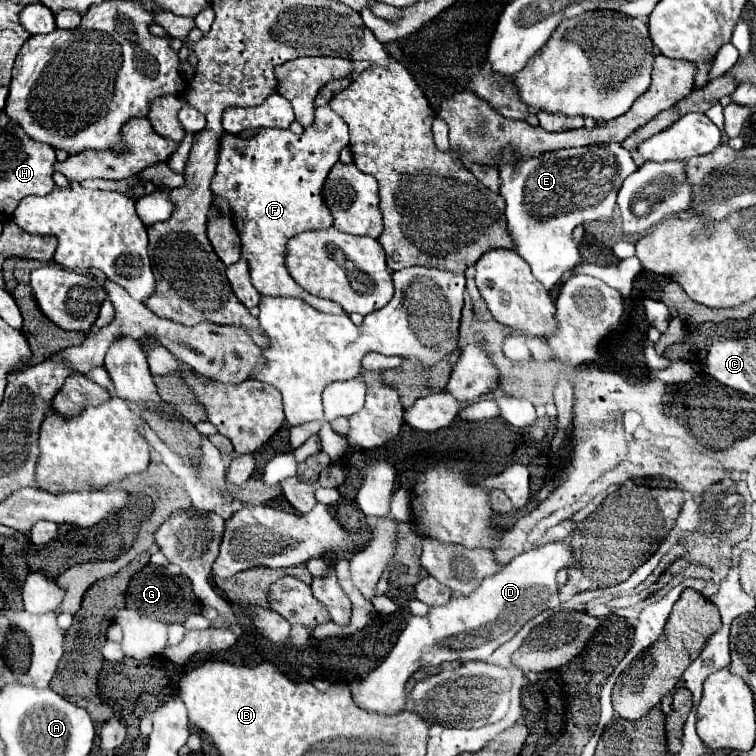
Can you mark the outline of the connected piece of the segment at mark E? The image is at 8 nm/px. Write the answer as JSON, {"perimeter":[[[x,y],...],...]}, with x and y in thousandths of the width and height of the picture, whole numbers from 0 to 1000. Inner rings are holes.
{"perimeter":[[[799,189],[799,192],[780,192],[780,194],[754,194],[754,197],[738,197],[728,202],[704,205],[693,213],[685,210],[685,197],[677,192],[669,192],[661,197],[661,258],[669,266],[669,290],[672,290],[672,306],[683,319],[685,337],[704,353],[706,366],[722,380],[730,382],[741,366],[757,356],[767,345],[765,327],[757,321],[757,306],[767,295],[788,292],[788,290],[804,290],[815,271],[817,250],[823,247],[825,237],[844,224],[844,218],[836,213],[833,200],[823,197],[817,189]]]}

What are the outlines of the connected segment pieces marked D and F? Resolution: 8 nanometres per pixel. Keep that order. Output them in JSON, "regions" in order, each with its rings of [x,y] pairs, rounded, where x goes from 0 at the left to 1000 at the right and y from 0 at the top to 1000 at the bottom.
{"regions":[[[[728,716],[680,737],[659,761],[643,763],[619,790],[598,790],[590,800],[571,803],[563,816],[542,816],[516,866],[481,898],[466,903],[466,925],[474,935],[503,946],[524,946],[537,933],[537,901],[561,880],[587,874],[640,874],[653,858],[677,845],[704,816],[741,800],[735,758],[759,750],[754,716]]],[[[437,139],[418,144],[415,165],[405,168],[399,179],[381,176],[381,171],[378,173],[376,171],[341,171],[339,179],[328,184],[317,179],[307,179],[307,176],[294,176],[286,231],[278,247],[283,258],[304,266],[304,290],[310,292],[310,300],[315,303],[315,311],[320,319],[320,340],[328,348],[331,369],[341,388],[362,390],[362,393],[397,393],[426,414],[439,414],[439,417],[458,414],[444,398],[423,396],[418,390],[410,390],[405,382],[399,382],[384,366],[378,356],[378,337],[376,337],[378,321],[384,319],[384,313],[402,308],[402,306],[421,306],[421,303],[439,300],[439,282],[429,269],[426,247],[429,247],[429,239],[437,224],[447,213],[450,200],[458,192],[460,192],[460,165],[437,144]]]]}

